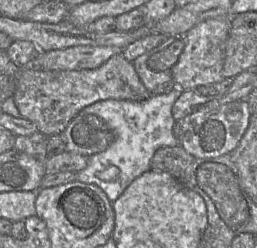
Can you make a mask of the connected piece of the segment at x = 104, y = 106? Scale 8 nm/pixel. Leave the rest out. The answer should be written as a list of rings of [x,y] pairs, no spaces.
[[[175,87],[142,101],[107,99],[83,108],[82,113],[97,115],[110,124],[116,132],[116,139],[106,150],[88,157],[86,168],[77,172],[77,180],[97,185],[114,202],[137,177],[151,169],[156,150],[180,145],[173,130],[176,120],[172,107],[182,91]]]

